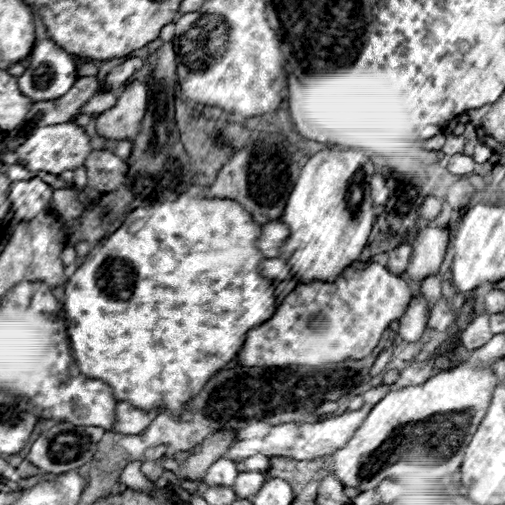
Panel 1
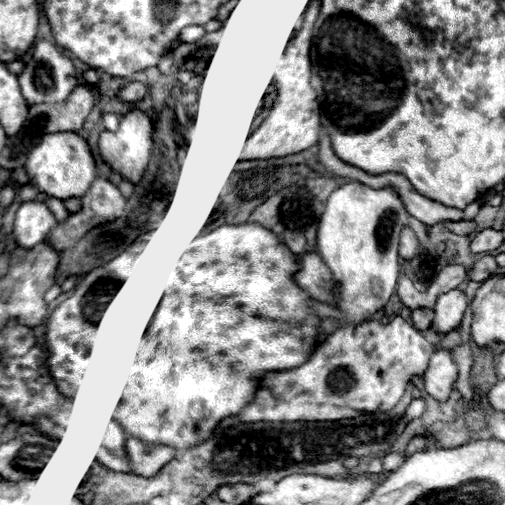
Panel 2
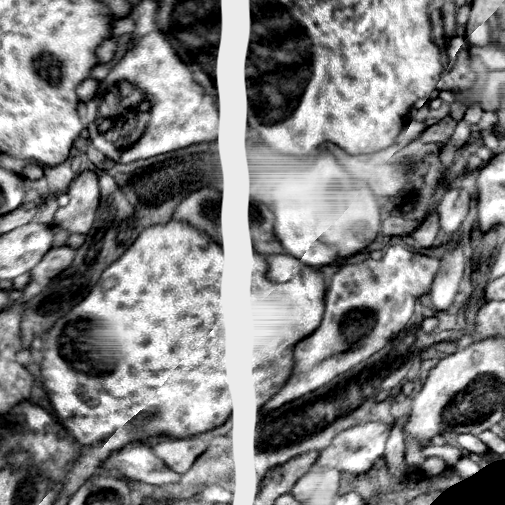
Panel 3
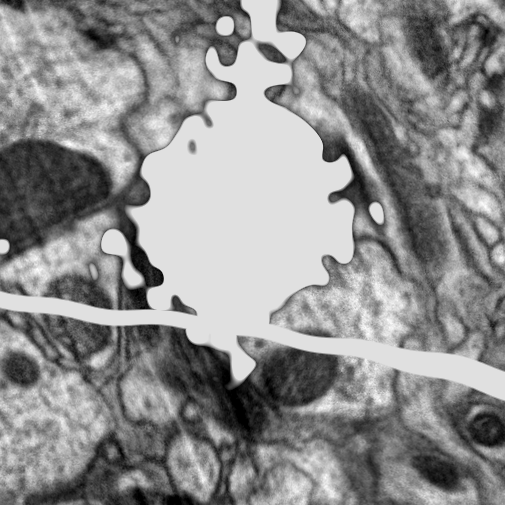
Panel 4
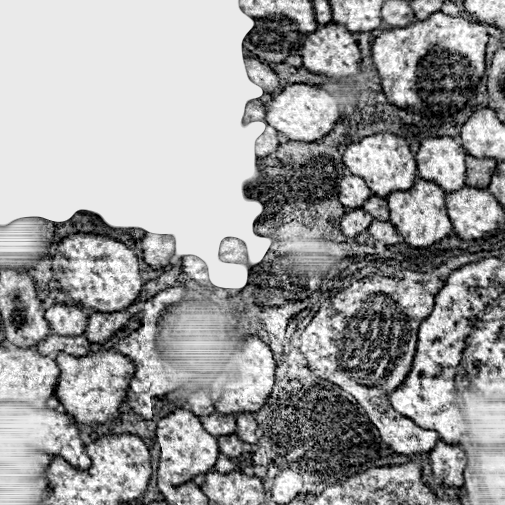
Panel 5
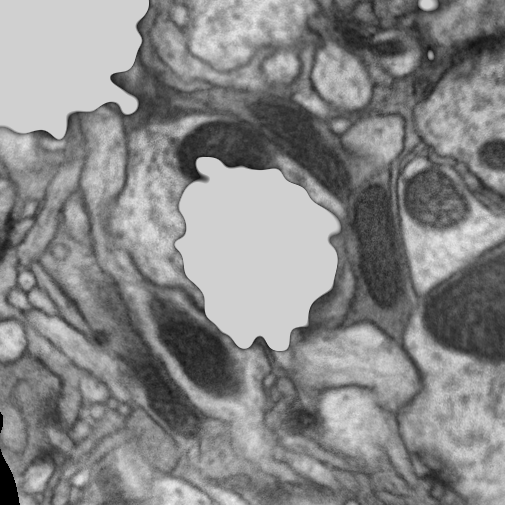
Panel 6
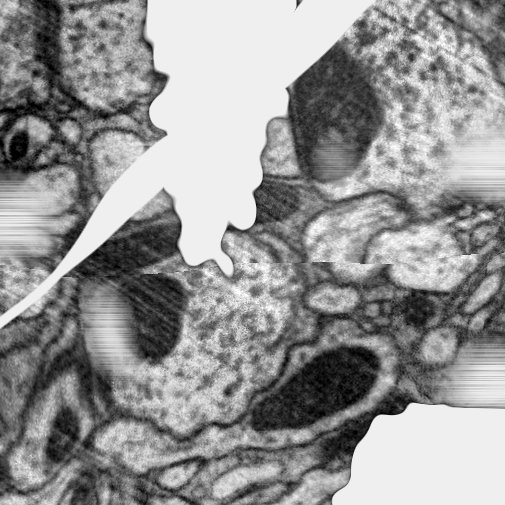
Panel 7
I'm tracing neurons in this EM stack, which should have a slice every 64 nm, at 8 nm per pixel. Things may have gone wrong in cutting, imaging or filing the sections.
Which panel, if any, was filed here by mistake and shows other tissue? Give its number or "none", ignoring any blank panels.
5

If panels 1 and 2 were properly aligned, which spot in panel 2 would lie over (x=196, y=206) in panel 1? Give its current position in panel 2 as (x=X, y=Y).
(x=226, y=239)

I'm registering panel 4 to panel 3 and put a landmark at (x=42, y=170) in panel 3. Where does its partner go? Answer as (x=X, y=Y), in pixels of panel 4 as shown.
(x=110, y=441)

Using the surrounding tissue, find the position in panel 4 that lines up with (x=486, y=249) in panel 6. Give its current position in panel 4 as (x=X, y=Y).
(x=30, y=246)

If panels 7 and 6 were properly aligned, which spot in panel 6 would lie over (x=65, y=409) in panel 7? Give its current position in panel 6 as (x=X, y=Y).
(x=131, y=83)

